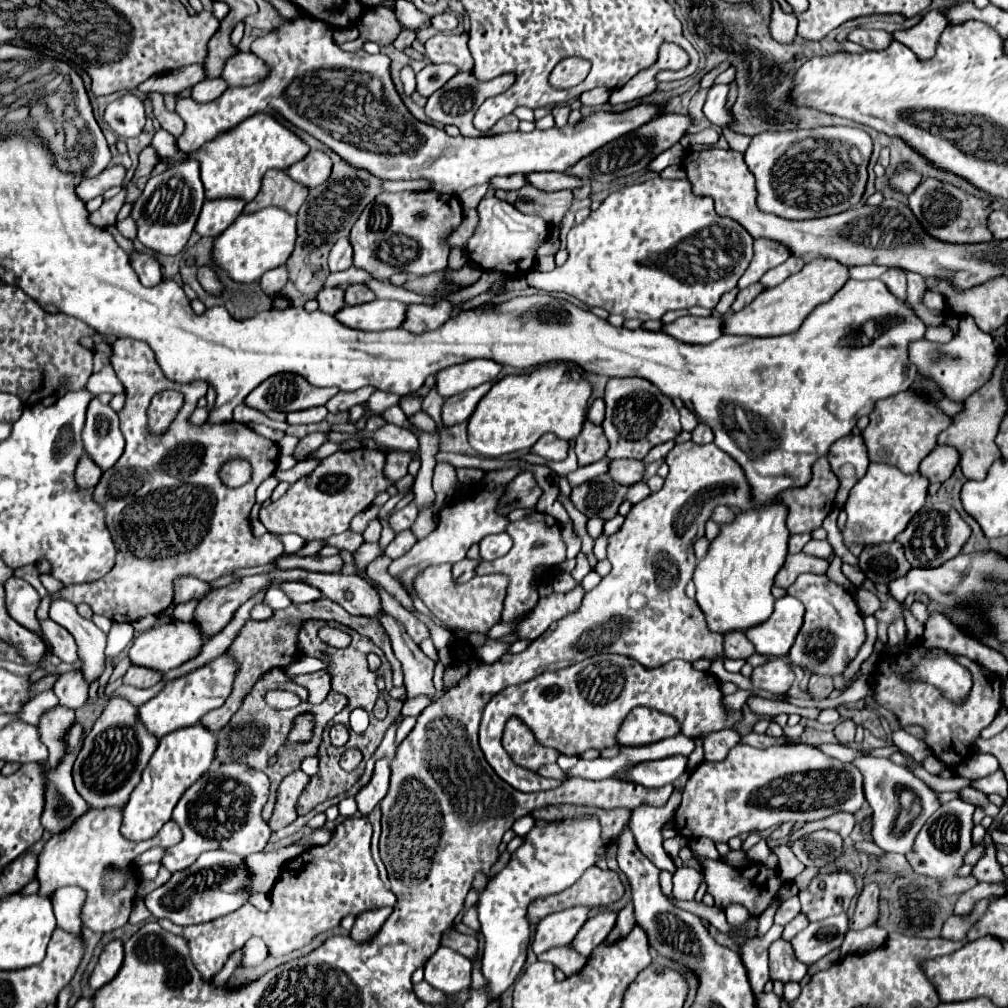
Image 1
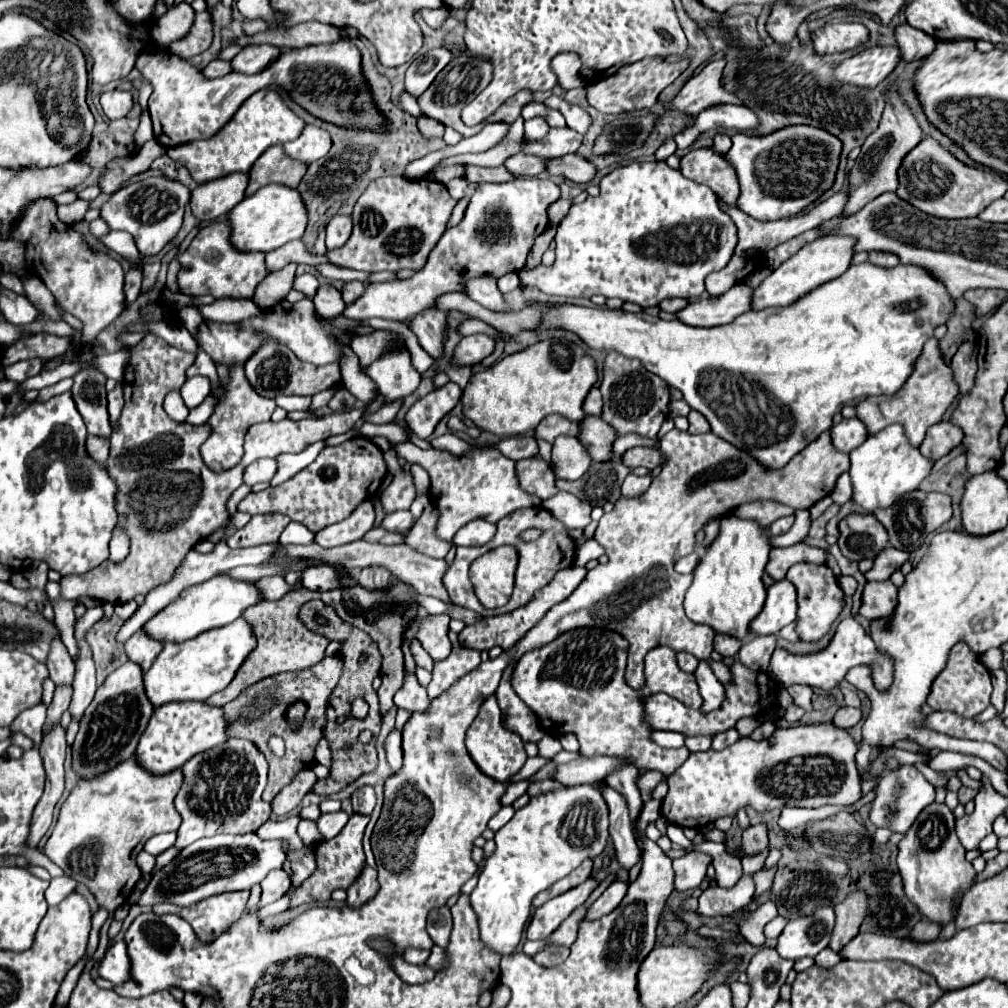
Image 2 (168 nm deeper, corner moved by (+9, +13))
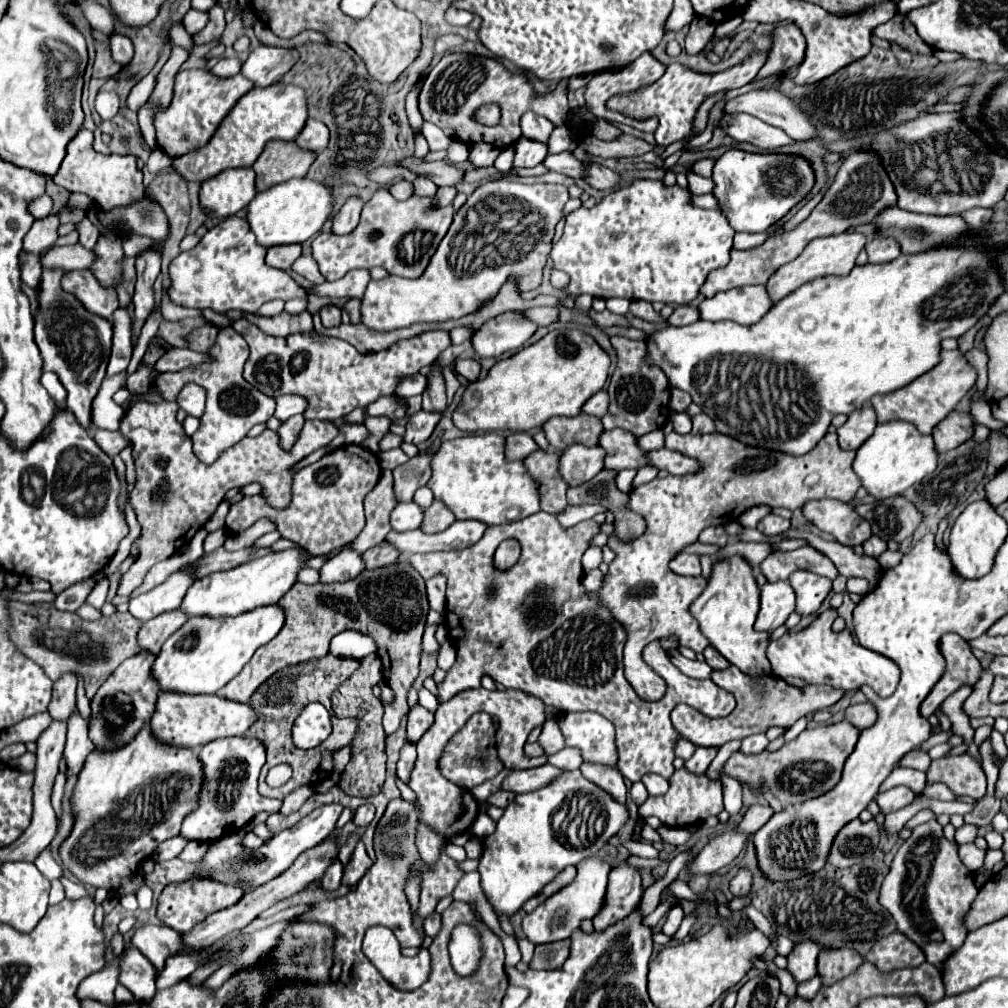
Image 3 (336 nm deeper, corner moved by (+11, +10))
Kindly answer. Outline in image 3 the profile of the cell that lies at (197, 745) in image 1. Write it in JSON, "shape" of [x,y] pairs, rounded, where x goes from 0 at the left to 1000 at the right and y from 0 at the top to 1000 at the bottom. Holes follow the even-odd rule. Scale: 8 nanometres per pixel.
{"shape":[[[159,687],[155,706],[149,714],[151,730],[159,738],[177,742],[196,742],[210,734],[240,730],[248,718],[254,714],[254,706],[246,698],[236,698],[216,690],[190,690],[179,687]]]}

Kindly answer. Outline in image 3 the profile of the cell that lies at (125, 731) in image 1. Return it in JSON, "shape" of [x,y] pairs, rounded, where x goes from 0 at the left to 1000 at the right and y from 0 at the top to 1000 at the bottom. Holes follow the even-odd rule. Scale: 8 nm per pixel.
{"shape":[[[139,647],[123,655],[91,692],[87,730],[93,738],[93,744],[111,746],[115,742],[121,742],[149,716],[155,694],[157,694],[157,687],[159,687],[157,677],[151,675],[149,671],[151,657],[153,657],[153,651],[149,651],[147,647]]]}

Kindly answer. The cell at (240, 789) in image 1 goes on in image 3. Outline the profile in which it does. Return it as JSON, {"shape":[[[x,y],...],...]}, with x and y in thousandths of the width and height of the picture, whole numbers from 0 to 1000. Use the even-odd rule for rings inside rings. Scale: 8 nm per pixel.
{"shape":[[[242,730],[212,734],[196,744],[196,754],[202,766],[198,798],[183,812],[179,825],[179,829],[183,829],[187,835],[212,835],[220,829],[240,823],[256,806],[278,806],[280,794],[270,794],[256,788],[256,770],[260,758],[264,756],[262,740],[256,734]]]}

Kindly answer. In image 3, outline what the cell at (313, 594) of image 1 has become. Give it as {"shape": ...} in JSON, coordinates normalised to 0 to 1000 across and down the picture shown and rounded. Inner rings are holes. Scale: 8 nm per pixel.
{"shape":[[[339,546],[335,552],[323,556],[323,560],[317,563],[317,577],[329,579],[329,577],[349,575],[359,565],[361,565],[359,552],[351,546]]]}

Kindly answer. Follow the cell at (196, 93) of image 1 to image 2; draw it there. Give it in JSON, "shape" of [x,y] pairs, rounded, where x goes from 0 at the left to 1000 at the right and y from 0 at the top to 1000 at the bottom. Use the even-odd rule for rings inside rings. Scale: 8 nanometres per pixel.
{"shape":[[[212,59],[204,68],[200,68],[202,76],[206,78],[212,78],[212,76],[220,76],[220,74],[226,74],[230,70],[230,64],[228,61],[220,61],[220,59]]]}

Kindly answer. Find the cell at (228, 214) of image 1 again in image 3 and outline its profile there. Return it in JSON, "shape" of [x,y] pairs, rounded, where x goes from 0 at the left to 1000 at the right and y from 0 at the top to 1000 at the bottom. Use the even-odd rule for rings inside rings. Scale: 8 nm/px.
{"shape":[[[230,167],[218,171],[198,185],[198,204],[208,216],[224,216],[244,206],[254,194],[250,167]]]}

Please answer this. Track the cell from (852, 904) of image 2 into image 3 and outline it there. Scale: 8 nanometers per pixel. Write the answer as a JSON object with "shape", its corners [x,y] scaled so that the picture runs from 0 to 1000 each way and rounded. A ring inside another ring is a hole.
{"shape":[[[817,940],[812,946],[812,966],[817,970],[817,978],[841,968],[855,956],[855,948],[843,940]]]}

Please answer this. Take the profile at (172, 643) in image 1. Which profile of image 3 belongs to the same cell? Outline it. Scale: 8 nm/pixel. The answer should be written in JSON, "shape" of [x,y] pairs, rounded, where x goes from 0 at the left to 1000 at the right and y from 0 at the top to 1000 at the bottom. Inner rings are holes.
{"shape":[[[282,546],[250,556],[230,565],[210,567],[188,581],[188,585],[181,595],[179,605],[185,609],[185,613],[194,611],[226,613],[226,611],[238,611],[238,607],[248,607],[250,603],[258,603],[262,599],[274,599],[292,581],[294,569],[300,563],[300,560],[302,554],[294,546]]]}

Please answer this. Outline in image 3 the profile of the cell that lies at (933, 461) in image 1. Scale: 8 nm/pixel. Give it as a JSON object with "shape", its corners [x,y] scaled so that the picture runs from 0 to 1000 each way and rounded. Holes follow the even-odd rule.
{"shape":[[[944,409],[925,427],[929,448],[935,450],[935,448],[940,448],[944,444],[950,444],[952,440],[962,437],[964,431],[966,431],[964,413],[962,411]]]}

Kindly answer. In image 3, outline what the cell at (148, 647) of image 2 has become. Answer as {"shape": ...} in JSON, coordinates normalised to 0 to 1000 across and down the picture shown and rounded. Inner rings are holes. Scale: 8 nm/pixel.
{"shape":[[[179,605],[173,607],[163,607],[161,611],[155,611],[147,617],[143,617],[139,621],[137,627],[137,639],[141,647],[149,647],[149,649],[157,649],[161,639],[167,635],[167,631],[171,627],[175,627],[181,619],[185,617],[185,611]]]}

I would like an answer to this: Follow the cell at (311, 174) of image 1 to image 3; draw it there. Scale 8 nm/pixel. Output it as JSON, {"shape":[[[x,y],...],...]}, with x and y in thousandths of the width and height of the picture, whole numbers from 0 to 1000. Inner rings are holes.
{"shape":[[[306,117],[302,129],[296,133],[294,143],[308,151],[319,151],[325,145],[325,127],[317,119]]]}

